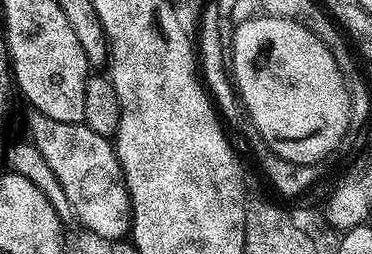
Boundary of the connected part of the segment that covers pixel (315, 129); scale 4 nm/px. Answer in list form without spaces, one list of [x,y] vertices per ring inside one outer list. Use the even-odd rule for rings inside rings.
[[[254,18],[238,23],[234,29],[235,35],[229,41],[229,70],[248,118],[277,156],[314,167],[315,162],[329,157],[342,144],[347,130],[352,129],[350,96],[346,80],[333,60],[333,53],[309,28],[293,20]]]

